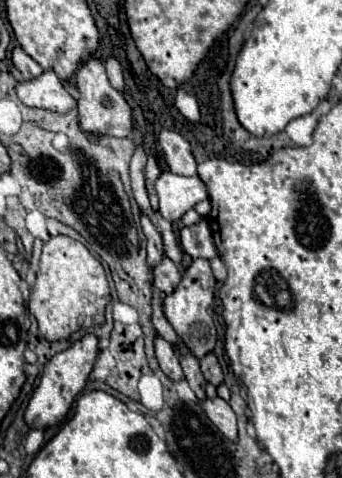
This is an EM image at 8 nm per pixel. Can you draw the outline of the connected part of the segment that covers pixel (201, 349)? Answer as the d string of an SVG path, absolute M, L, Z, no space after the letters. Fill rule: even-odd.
M194 259L192 265L184 271L174 291L170 295L164 295L162 299L162 309L164 309L168 323L174 327L178 337L192 349L192 353L198 359L210 353L216 343L216 327L214 327L212 317L208 315L208 307L214 301L214 287L216 287L216 279L212 275L210 263L206 259Z

